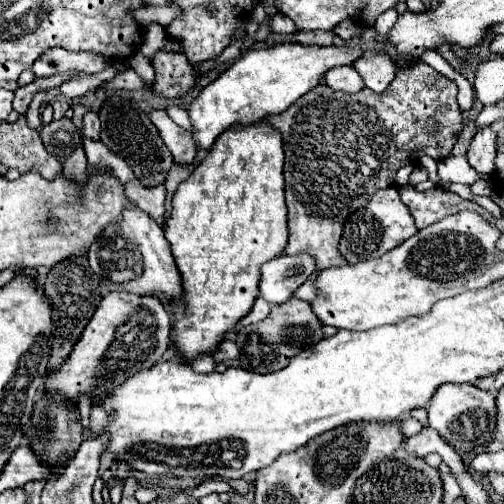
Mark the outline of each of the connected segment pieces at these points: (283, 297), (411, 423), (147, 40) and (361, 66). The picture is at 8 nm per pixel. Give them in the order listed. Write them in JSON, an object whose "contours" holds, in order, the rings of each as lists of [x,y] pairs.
{"contours":[[[[307,254],[277,256],[263,264],[259,280],[259,296],[269,304],[287,302],[293,292],[313,274],[315,260]]],[[[403,418],[403,420],[399,420],[399,428],[401,428],[401,434],[407,438],[407,436],[413,436],[413,434],[419,434],[423,426],[415,418]]],[[[152,23],[144,29],[143,42],[139,50],[147,58],[151,59],[153,55],[161,50],[167,39],[165,39],[165,29],[163,38],[163,27],[160,24]]],[[[367,52],[365,56],[361,56],[361,60],[357,60],[355,64],[355,70],[363,78],[365,86],[373,92],[383,92],[395,76],[393,60],[387,54],[375,52]]]]}

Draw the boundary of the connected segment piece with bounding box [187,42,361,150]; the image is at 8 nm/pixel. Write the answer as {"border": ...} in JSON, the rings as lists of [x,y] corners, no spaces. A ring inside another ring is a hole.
{"border":[[[285,42],[271,48],[251,48],[233,66],[229,66],[209,86],[201,88],[187,106],[191,118],[191,136],[197,148],[209,150],[215,138],[233,124],[251,124],[271,114],[285,112],[299,96],[317,86],[323,74],[333,66],[351,64],[361,56],[361,44],[349,48],[347,42],[331,46],[303,46]]]}

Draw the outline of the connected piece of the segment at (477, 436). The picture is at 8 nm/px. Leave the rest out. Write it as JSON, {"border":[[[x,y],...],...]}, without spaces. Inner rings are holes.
{"border":[[[443,384],[429,402],[429,426],[435,428],[447,444],[451,444],[457,452],[475,450],[477,446],[485,446],[493,440],[495,424],[497,424],[497,408],[495,396],[479,390],[473,384]]]}

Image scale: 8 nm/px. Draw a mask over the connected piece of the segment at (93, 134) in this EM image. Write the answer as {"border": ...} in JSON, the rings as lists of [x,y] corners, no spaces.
{"border":[[[87,112],[83,116],[83,136],[97,140],[99,138],[99,126],[101,126],[101,122],[99,122],[99,116],[95,112]]]}

